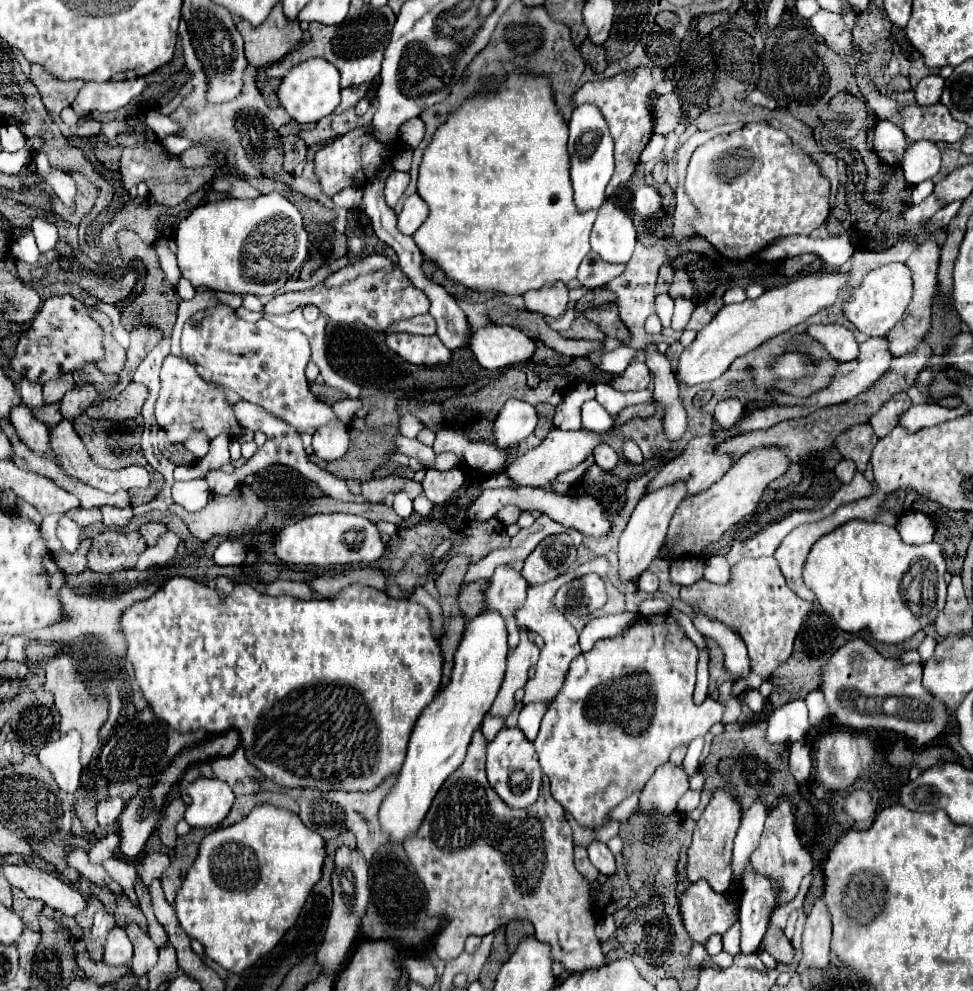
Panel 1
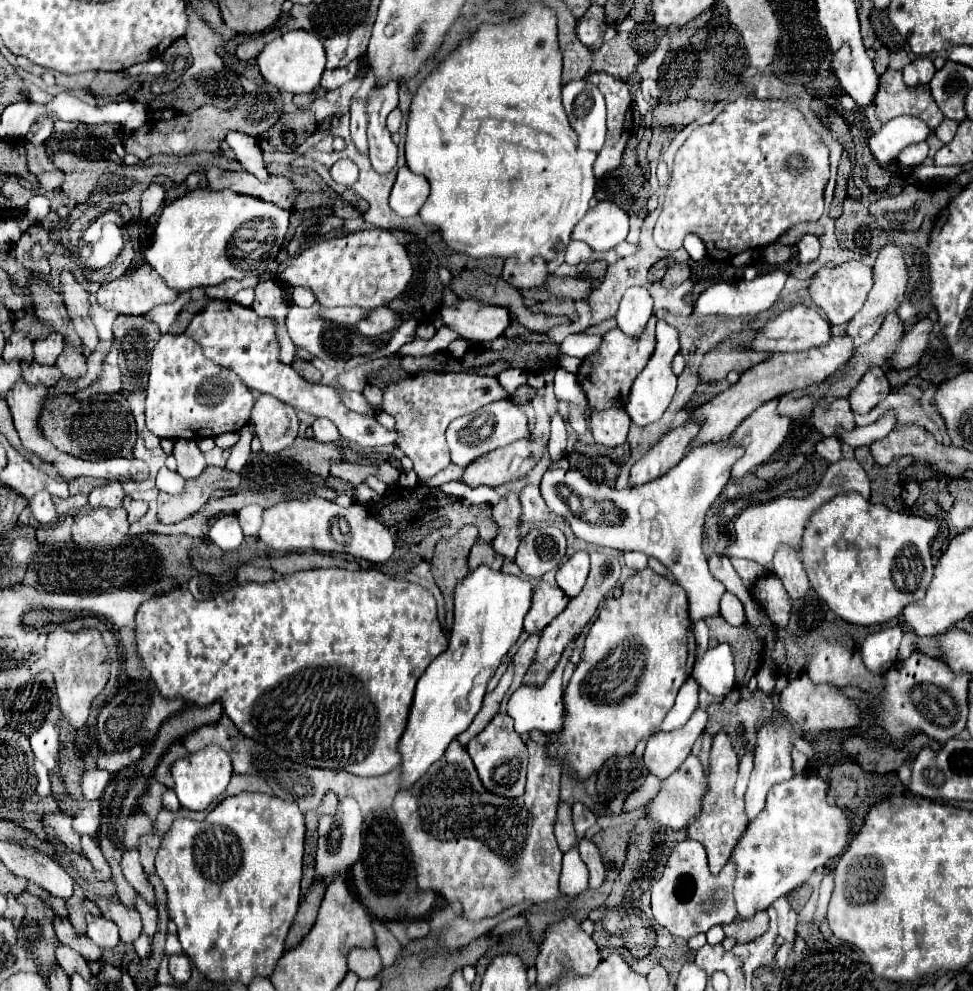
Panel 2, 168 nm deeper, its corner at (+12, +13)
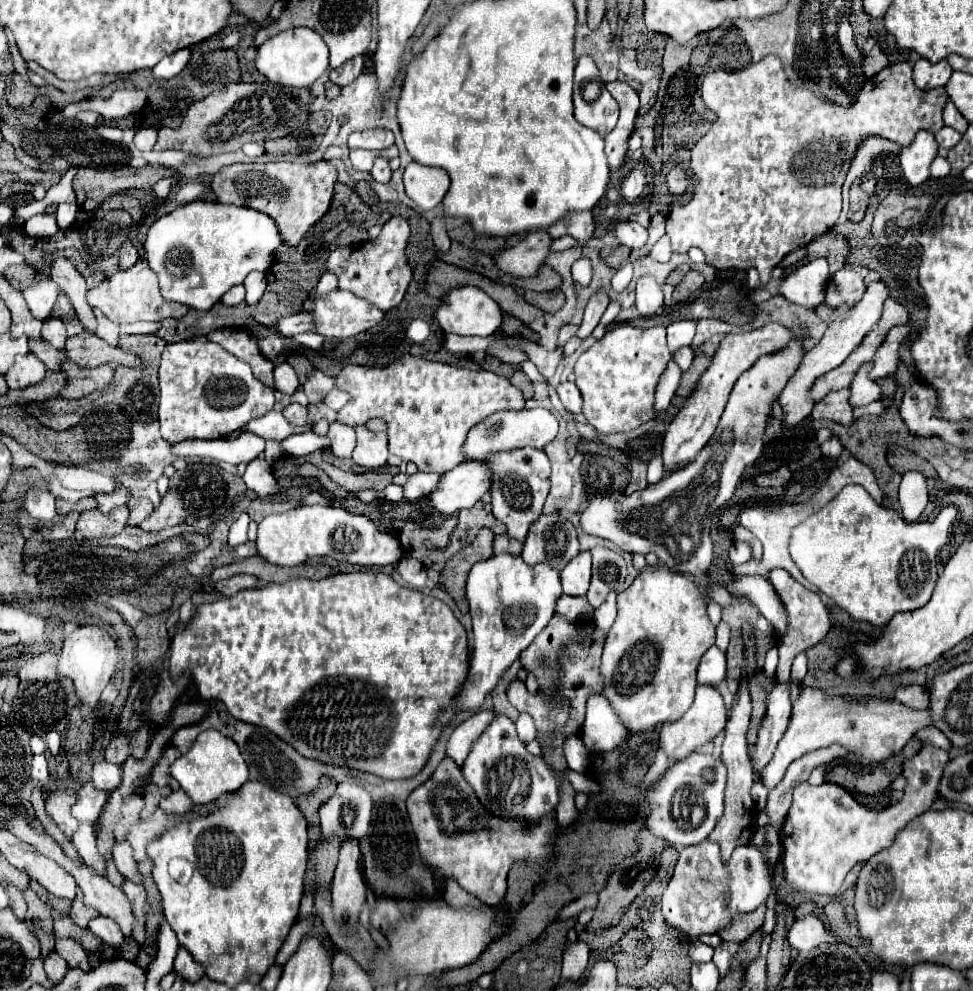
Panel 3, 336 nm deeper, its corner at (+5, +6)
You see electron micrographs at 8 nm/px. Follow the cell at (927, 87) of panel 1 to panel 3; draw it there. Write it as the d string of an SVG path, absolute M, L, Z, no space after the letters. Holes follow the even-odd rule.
M921 58L915 66L913 66L913 82L917 88L921 90L933 90L933 88L943 88L951 76L951 66L947 66L947 60L943 62L927 62L925 58Z

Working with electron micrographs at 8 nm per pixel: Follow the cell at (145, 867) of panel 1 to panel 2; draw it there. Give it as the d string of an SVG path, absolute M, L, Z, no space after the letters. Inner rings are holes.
M132 813L126 821L126 827L124 827L124 839L122 839L122 845L126 849L134 849L138 845L138 839L140 835L144 833L150 833L152 831L152 821L144 815L144 813Z

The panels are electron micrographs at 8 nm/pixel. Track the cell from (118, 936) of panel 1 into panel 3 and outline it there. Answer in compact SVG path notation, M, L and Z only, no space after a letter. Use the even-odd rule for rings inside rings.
M99 916L99 918L91 920L91 922L89 922L89 930L91 930L103 944L107 944L107 946L121 948L123 942L125 942L119 926L117 926L113 920L109 920L109 918Z

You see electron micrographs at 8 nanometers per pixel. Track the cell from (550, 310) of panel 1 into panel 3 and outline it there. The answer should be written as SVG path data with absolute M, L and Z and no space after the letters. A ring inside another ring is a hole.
M529 234L517 246L505 250L497 258L497 264L513 278L533 278L551 254L551 242L549 234Z

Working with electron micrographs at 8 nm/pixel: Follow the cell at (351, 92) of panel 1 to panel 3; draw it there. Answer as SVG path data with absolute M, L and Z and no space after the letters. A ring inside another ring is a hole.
M353 58L351 62L345 62L339 70L331 70L329 72L329 80L337 86L349 86L359 74L363 72L363 58Z

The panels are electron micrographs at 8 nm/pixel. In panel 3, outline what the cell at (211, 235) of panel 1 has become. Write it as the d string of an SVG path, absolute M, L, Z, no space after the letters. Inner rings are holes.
M195 200L159 218L149 228L145 258L159 274L163 298L195 310L209 310L229 288L243 284L249 272L267 272L281 244L281 232L269 214Z

